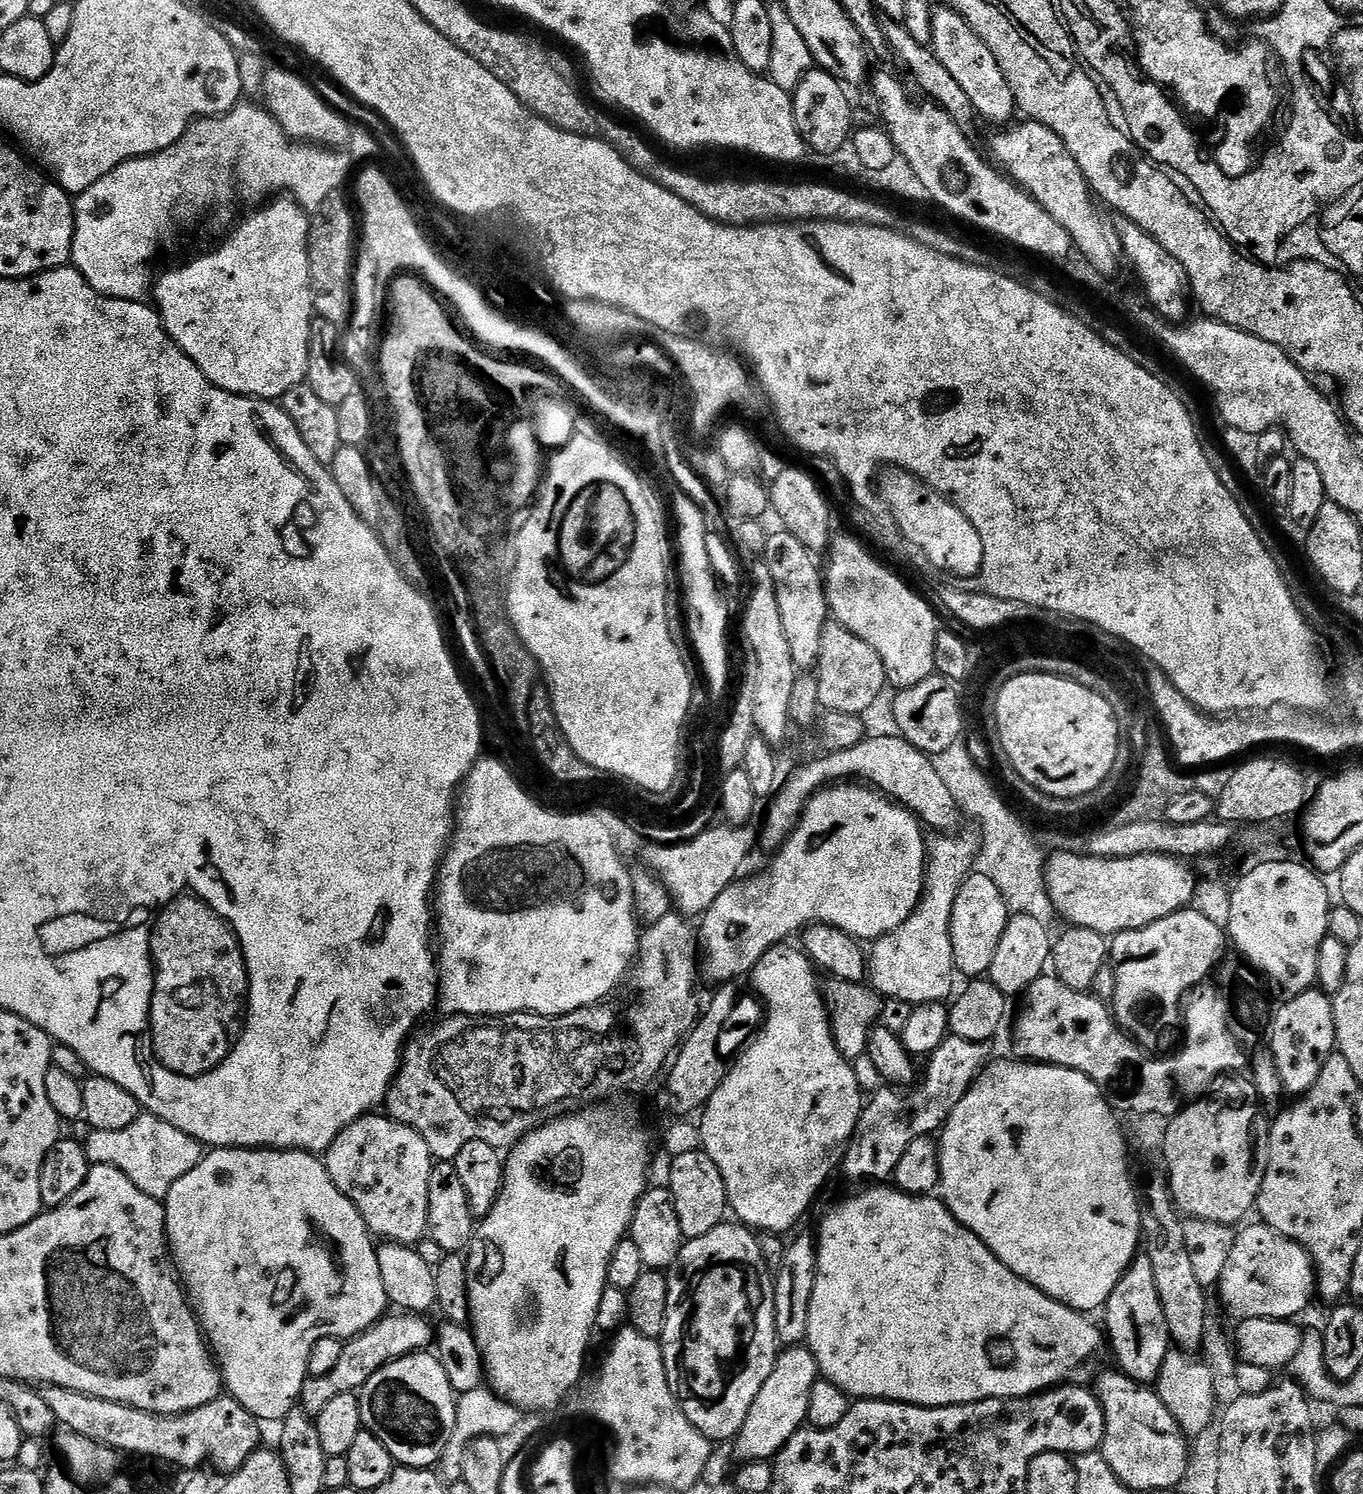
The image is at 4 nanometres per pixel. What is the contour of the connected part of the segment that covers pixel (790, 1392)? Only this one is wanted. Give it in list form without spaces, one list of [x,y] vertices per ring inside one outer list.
[[[788,1346],[781,1351],[776,1358],[774,1370],[770,1372],[770,1378],[766,1378],[765,1385],[758,1392],[758,1398],[754,1398],[754,1406],[750,1406],[750,1414],[746,1414],[740,1435],[734,1440],[734,1445],[744,1455],[745,1461],[771,1461],[784,1448],[784,1444],[805,1427],[812,1391],[819,1379],[820,1367],[811,1348]]]

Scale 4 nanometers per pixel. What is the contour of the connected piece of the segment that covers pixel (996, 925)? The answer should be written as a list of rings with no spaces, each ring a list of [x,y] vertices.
[[[973,871],[965,878],[958,890],[958,898],[954,898],[954,914],[950,914],[950,938],[954,942],[954,958],[956,967],[968,978],[983,977],[990,970],[990,962],[994,962],[994,954],[998,951],[998,942],[1002,942],[1002,934],[1006,934],[1006,926],[1010,911],[1002,890],[986,876]]]

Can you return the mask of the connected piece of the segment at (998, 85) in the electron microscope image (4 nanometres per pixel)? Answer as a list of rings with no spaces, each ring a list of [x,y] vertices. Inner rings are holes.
[[[937,8],[932,16],[930,47],[936,53],[938,62],[942,62],[942,66],[950,70],[950,75],[958,82],[958,86],[962,86],[981,121],[984,119],[992,124],[1000,124],[996,126],[1007,125],[1015,117],[1012,115],[1017,115],[1018,109],[1014,94],[998,66],[998,58],[994,58],[990,46],[986,46],[986,42],[982,42],[982,38],[974,34],[962,14],[958,14],[953,8]]]

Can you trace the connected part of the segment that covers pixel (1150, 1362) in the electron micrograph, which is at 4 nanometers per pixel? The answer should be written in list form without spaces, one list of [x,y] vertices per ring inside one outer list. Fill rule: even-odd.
[[[1140,1254],[1133,1260],[1107,1300],[1104,1314],[1108,1344],[1110,1348],[1112,1346],[1119,1371],[1137,1384],[1153,1385],[1161,1374],[1162,1363],[1172,1350],[1172,1339],[1148,1255]]]

